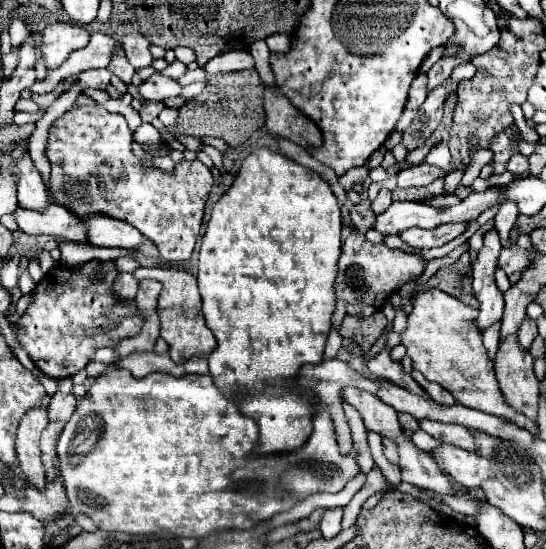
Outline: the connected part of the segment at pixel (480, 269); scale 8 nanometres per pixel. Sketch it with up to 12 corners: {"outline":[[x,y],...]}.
{"outline":[[498,231],[484,235],[472,265],[472,287],[480,303],[482,331],[500,321],[504,295],[494,281]]}

